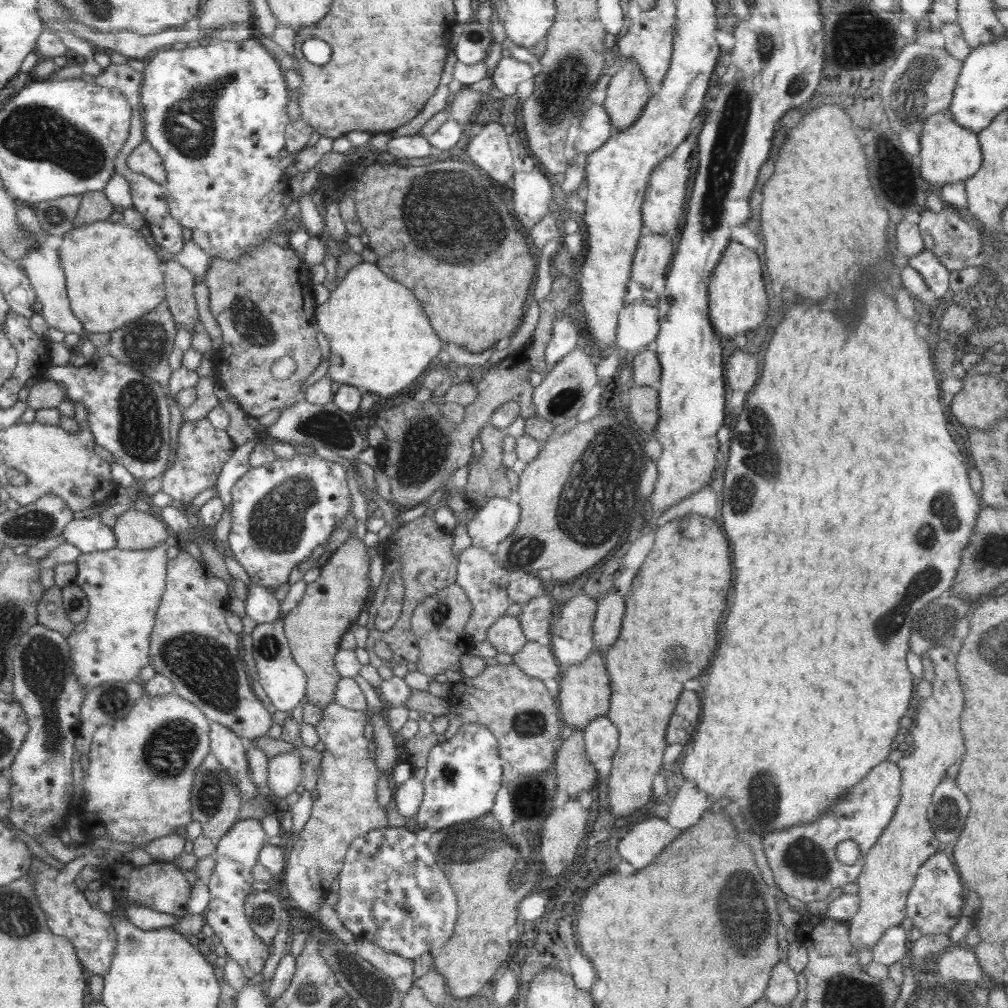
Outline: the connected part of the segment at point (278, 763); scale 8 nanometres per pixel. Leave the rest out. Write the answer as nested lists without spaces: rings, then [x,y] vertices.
[[[295,746],[290,753],[269,758],[268,794],[276,801],[284,800],[301,784],[303,774],[301,764],[300,751]]]

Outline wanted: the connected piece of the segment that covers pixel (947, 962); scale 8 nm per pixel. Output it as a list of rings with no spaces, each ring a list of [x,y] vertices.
[[[952,944],[950,948],[942,952],[939,963],[940,972],[946,978],[966,982],[972,986],[982,983],[986,979],[979,961],[975,957],[975,952],[971,948]]]

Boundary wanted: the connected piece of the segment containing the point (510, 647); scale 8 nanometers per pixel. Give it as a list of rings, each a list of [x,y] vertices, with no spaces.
[[[505,614],[490,626],[487,640],[500,654],[516,654],[526,644],[519,617]]]

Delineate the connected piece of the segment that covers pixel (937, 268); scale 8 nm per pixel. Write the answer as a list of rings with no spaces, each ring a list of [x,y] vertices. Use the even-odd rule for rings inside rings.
[[[922,251],[909,258],[912,266],[924,280],[924,284],[937,299],[944,297],[949,290],[949,272],[930,251]]]

